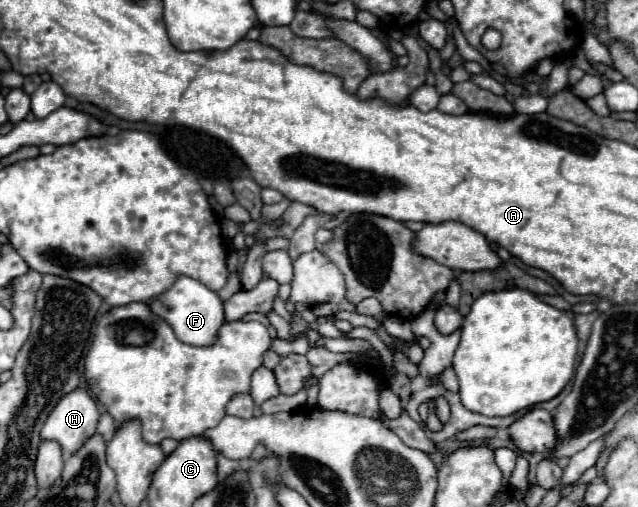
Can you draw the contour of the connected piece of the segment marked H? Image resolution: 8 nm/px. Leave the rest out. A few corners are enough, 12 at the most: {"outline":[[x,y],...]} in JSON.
{"outline":[[86,390],[58,400],[40,436],[70,454],[96,432],[100,412]]}

